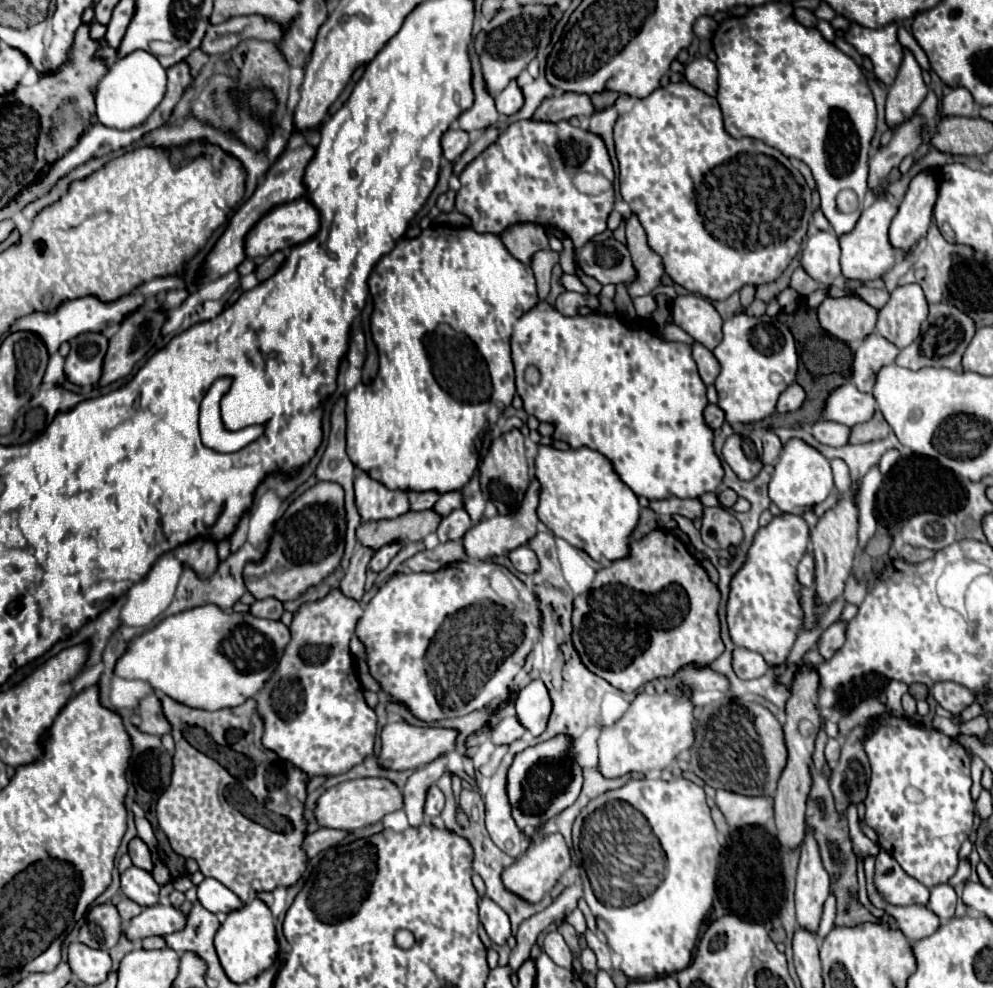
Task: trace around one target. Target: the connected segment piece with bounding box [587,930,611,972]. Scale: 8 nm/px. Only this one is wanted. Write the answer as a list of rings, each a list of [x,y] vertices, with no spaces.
[[[587,930],[587,944],[597,954],[597,968],[609,972],[611,970],[611,948],[609,948],[609,944],[599,940],[591,930]]]

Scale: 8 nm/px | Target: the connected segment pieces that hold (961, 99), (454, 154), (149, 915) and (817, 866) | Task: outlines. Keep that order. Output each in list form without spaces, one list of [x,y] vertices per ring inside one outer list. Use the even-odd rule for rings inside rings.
[[[957,86],[943,96],[943,116],[975,116],[973,110],[973,96],[963,86]]]
[[[449,128],[445,134],[443,134],[443,140],[441,140],[441,146],[443,146],[443,156],[447,160],[457,160],[465,148],[469,146],[469,134],[461,128]]]
[[[157,904],[151,908],[143,908],[139,916],[129,922],[125,930],[127,938],[139,944],[147,936],[167,936],[185,926],[185,914],[171,904]]]
[[[807,834],[803,840],[795,890],[797,922],[803,930],[817,934],[827,896],[829,896],[829,874],[821,864],[817,842],[813,840],[811,834]]]

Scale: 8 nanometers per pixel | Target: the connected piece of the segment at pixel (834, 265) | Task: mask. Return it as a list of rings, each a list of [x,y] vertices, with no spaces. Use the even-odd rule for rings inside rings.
[[[817,230],[807,238],[805,256],[801,252],[801,264],[805,272],[821,284],[833,284],[841,276],[839,268],[841,246],[833,232]]]

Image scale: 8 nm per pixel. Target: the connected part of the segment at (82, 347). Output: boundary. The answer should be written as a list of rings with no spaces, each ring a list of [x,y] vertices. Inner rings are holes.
[[[85,332],[71,342],[71,352],[65,360],[65,374],[77,386],[99,382],[103,358],[107,354],[107,338],[97,332]]]

